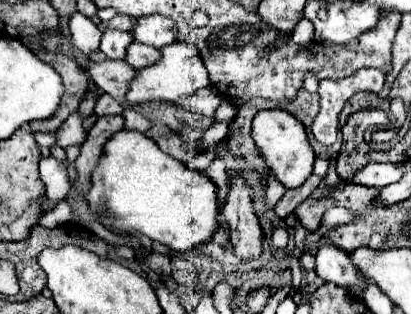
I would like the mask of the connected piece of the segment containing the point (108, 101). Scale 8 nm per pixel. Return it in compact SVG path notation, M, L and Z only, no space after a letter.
M104 93L104 95L98 99L98 103L96 103L94 111L92 111L92 115L96 115L96 119L100 119L100 117L104 117L104 115L122 115L122 113L124 113L124 103L118 101L118 99L114 99L114 97L108 95L108 93Z

